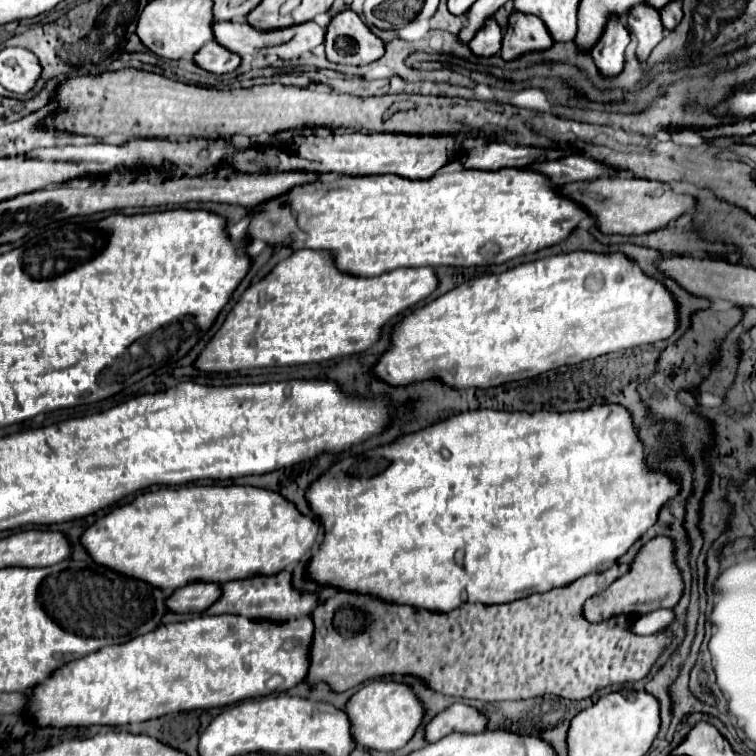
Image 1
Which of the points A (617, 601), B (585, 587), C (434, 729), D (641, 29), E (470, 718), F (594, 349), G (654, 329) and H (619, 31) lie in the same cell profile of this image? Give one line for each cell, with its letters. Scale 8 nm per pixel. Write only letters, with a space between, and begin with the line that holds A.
A
B
C E
D
F G
H

